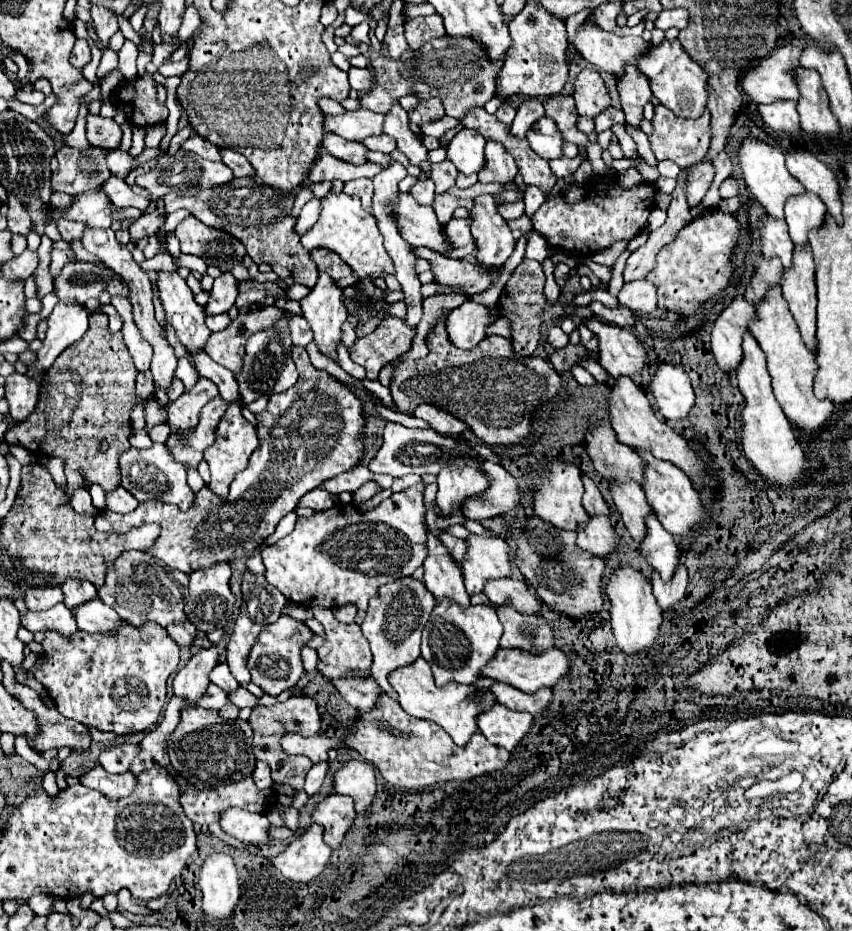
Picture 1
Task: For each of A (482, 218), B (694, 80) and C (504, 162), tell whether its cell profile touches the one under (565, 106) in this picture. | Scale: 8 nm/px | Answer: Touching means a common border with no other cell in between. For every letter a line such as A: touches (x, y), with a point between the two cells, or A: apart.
A: apart
B: apart
C: apart

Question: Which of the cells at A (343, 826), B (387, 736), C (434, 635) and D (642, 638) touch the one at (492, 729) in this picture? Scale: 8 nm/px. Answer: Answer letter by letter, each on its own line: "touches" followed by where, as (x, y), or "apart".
A: apart
B: touches (494, 743)
C: apart
D: apart

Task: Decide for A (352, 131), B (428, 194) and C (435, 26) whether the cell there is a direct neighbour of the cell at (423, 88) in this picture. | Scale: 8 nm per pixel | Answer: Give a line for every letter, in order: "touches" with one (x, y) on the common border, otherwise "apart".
A: touches (373, 111)
B: apart
C: touches (428, 42)

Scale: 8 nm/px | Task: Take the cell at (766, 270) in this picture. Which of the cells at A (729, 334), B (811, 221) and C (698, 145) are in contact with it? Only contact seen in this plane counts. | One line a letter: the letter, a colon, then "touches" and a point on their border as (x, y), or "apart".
A: touches (748, 301)
B: apart
C: apart

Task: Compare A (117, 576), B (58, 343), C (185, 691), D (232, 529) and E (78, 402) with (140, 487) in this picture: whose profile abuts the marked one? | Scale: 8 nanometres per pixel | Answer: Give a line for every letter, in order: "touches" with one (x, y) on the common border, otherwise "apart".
A: apart
B: apart
C: apart
D: touches (171, 504)
E: touches (119, 466)

